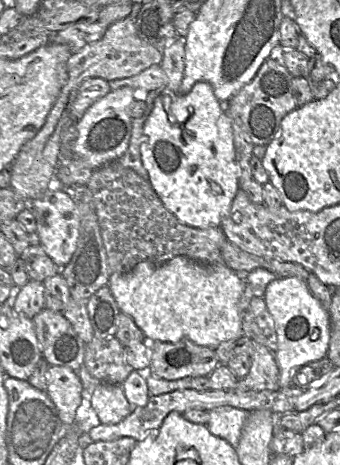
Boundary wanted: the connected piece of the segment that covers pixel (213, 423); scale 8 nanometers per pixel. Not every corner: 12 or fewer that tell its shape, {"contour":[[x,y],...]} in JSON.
{"contour":[[229,406],[209,411],[205,426],[236,449],[248,414]]}

